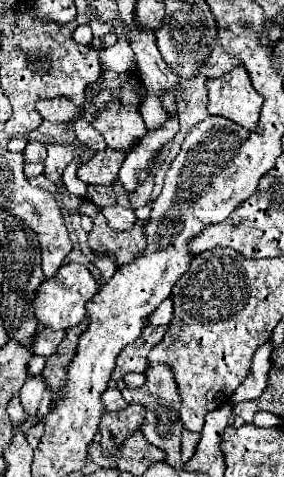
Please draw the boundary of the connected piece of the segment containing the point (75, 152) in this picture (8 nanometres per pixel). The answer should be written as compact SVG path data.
M73 141L73 145L69 145L69 147L59 145L59 143L51 143L51 145L49 145L49 155L47 155L45 163L43 163L43 165L45 165L45 177L51 179L55 185L63 185L63 183L61 183L61 173L63 173L63 169L65 169L73 159L85 163L85 161L91 159L91 157L93 157L93 153L91 153L91 151L85 151L85 149L79 145L79 141Z

